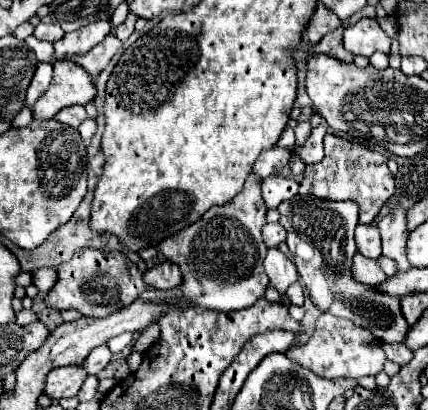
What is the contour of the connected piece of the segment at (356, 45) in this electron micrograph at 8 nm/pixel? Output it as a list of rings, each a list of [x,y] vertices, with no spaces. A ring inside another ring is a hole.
[[[359,19],[357,23],[345,27],[343,31],[343,45],[353,55],[371,57],[375,51],[389,53],[391,39],[379,27],[377,19]]]

